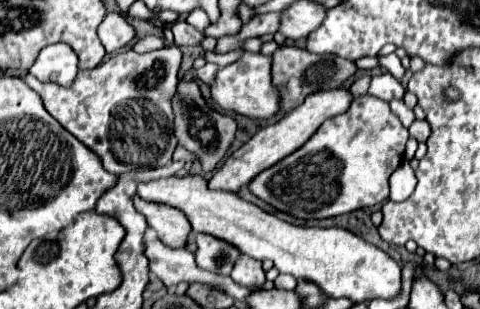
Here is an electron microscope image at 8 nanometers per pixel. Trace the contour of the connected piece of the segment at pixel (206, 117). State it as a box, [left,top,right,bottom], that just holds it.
[172,82,236,172]

